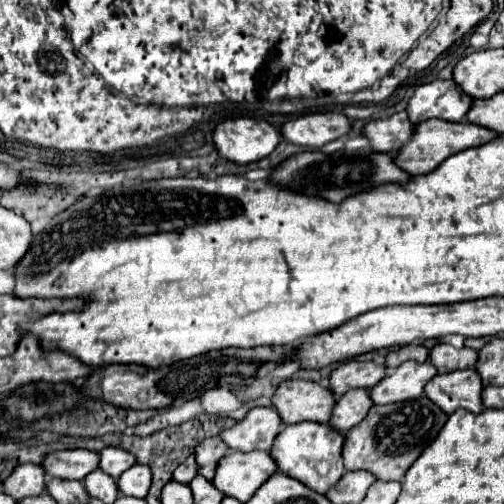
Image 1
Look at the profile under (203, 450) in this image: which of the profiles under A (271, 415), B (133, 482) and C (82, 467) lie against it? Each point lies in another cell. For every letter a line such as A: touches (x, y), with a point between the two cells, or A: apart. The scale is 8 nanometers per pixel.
A: touches (225, 442)
B: apart
C: apart

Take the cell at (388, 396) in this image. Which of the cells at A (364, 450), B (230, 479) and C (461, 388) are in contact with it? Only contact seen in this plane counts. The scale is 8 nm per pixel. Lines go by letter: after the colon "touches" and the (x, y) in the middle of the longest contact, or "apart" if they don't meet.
A: touches (401, 401)
B: apart
C: touches (427, 383)

